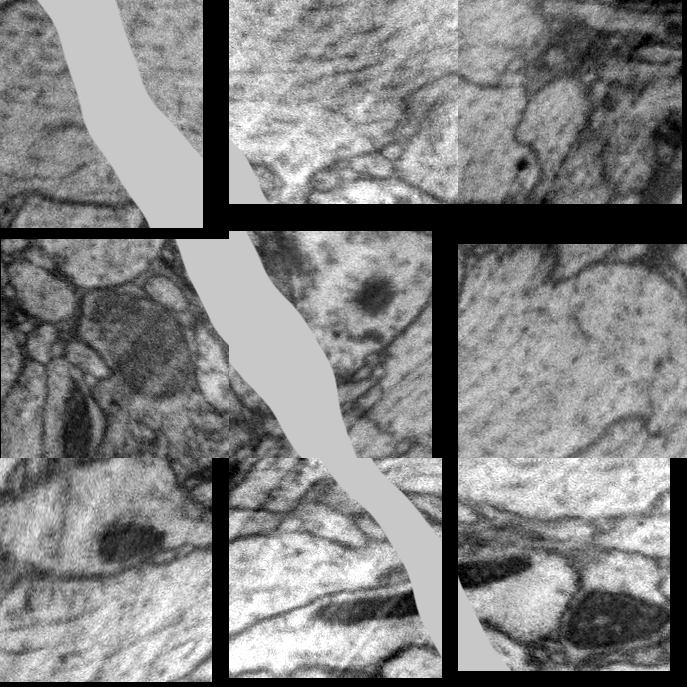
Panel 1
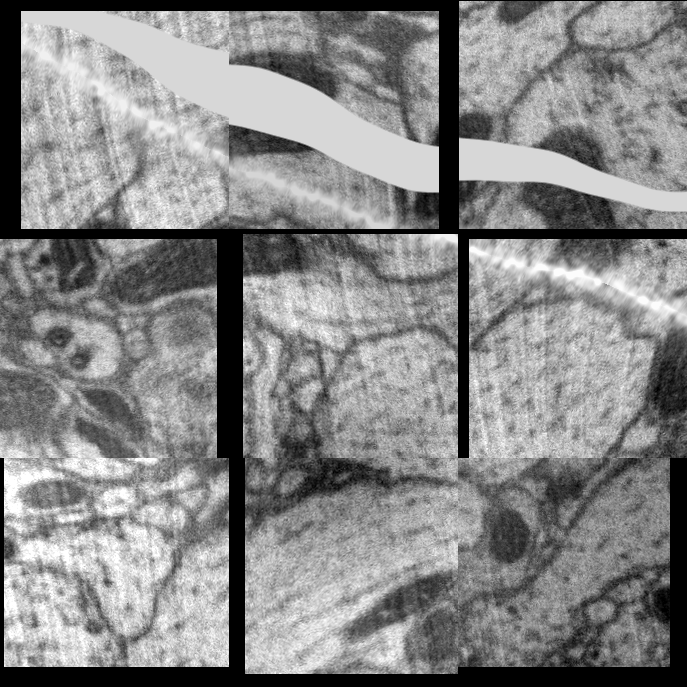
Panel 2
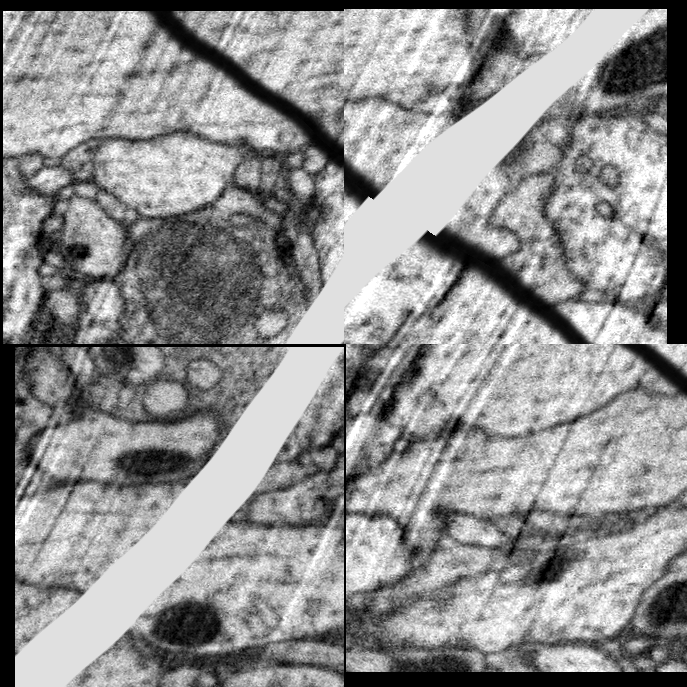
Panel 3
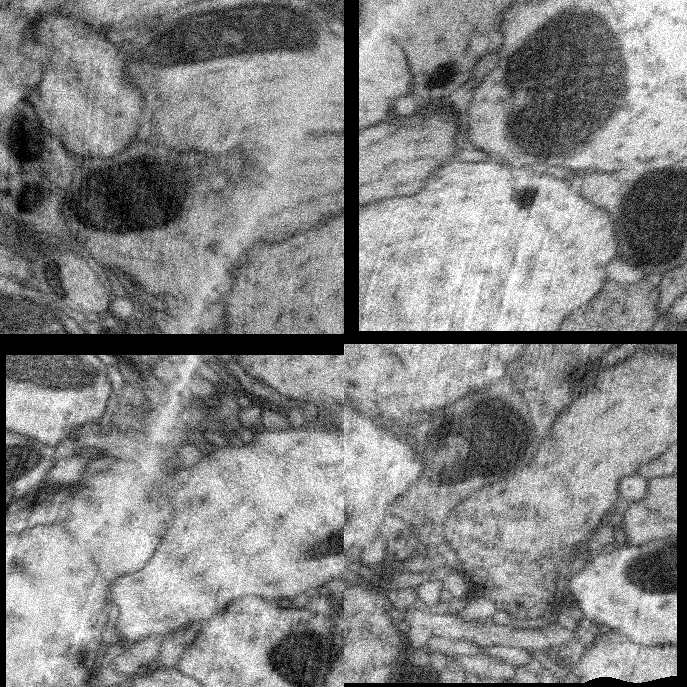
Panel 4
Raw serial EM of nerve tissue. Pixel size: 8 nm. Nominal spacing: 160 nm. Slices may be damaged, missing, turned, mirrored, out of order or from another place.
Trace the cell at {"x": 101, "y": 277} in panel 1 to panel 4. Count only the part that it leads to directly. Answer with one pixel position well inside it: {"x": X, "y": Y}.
{"x": 87, "y": 102}

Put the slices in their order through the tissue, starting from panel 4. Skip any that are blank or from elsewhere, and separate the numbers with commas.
4, 2, 3, 1

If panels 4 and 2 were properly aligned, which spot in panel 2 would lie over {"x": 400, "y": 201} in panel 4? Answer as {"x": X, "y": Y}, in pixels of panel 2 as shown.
{"x": 437, "y": 357}

